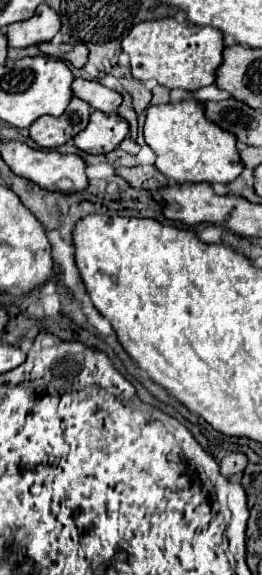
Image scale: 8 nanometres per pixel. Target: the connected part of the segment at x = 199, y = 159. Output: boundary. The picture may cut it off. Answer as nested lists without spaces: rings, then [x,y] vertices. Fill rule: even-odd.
[[[196,99],[148,107],[144,137],[158,155],[156,169],[176,183],[232,183],[244,171],[234,135],[210,123]]]

